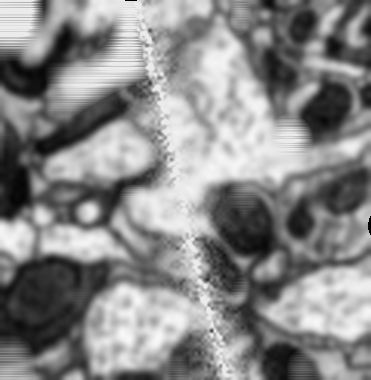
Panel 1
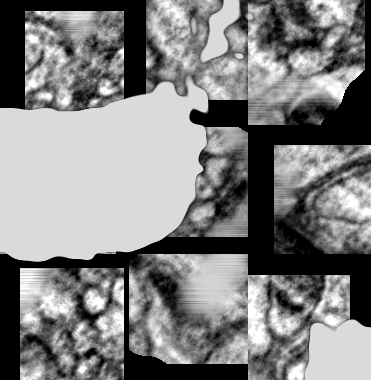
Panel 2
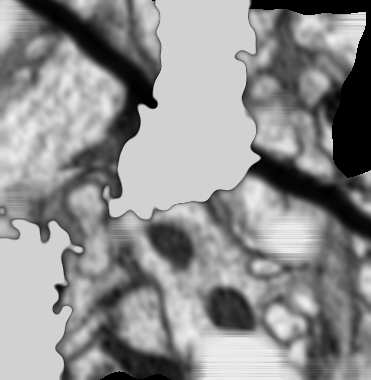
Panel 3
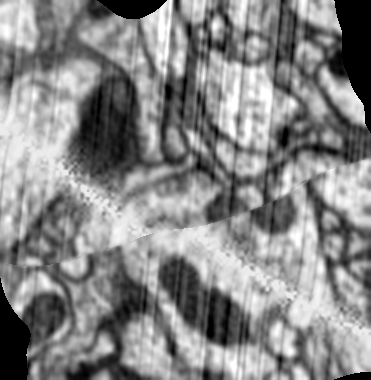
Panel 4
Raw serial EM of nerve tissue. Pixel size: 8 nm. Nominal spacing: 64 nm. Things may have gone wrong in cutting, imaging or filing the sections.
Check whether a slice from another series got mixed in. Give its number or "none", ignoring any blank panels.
1

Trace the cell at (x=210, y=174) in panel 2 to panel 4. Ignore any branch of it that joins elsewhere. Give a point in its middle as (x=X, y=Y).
(x=300, y=376)

